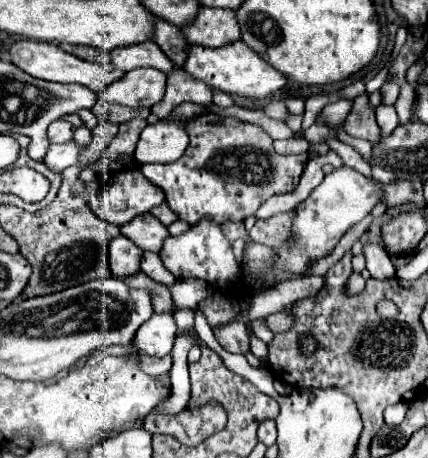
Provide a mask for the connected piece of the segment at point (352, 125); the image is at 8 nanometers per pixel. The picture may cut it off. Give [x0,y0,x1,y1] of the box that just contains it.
[342,94,380,144]

